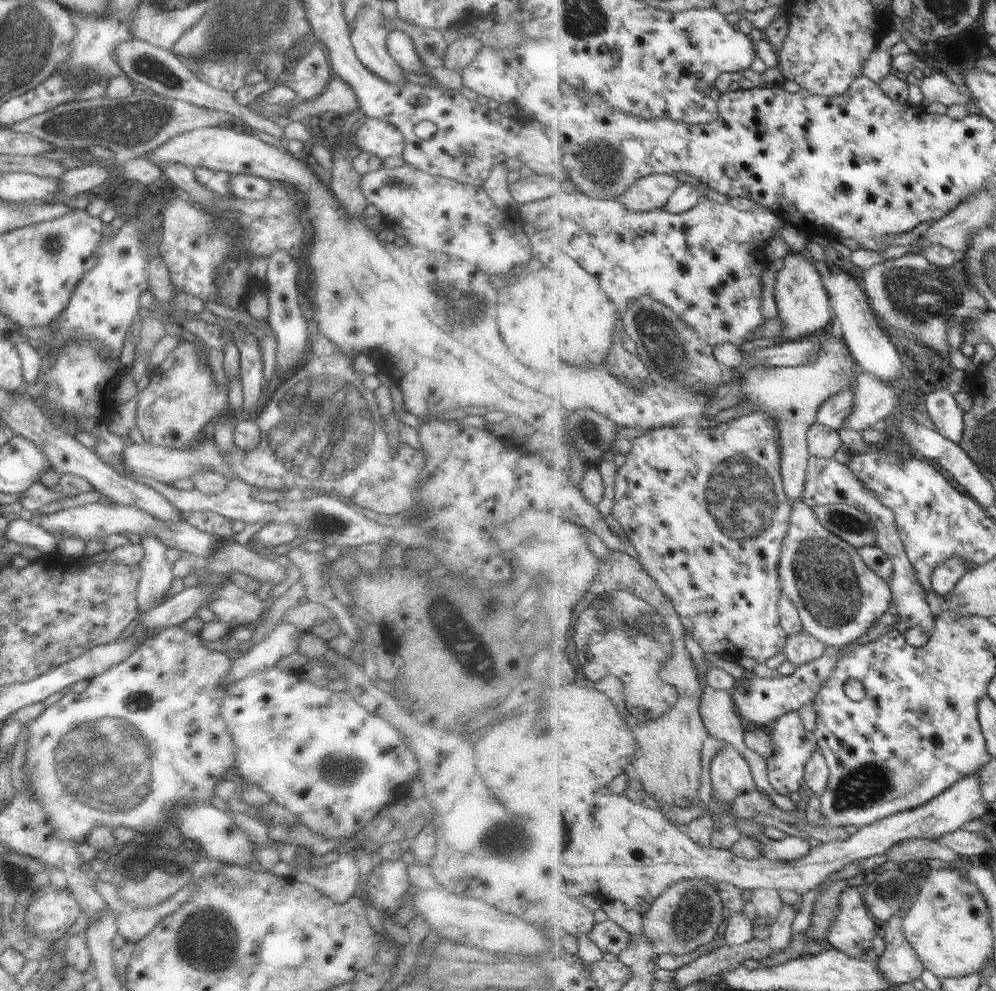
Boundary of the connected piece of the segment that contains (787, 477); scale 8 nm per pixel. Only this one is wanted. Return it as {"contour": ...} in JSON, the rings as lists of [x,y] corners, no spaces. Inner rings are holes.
{"contour":[[[839,333],[830,334],[830,338],[823,343],[823,348],[817,362],[802,367],[769,367],[761,370],[754,366],[752,370],[745,370],[739,365],[736,372],[744,374],[742,384],[743,398],[741,401],[748,406],[749,401],[755,410],[763,411],[772,416],[780,426],[781,466],[784,488],[790,503],[801,501],[804,497],[807,469],[810,457],[808,447],[808,432],[818,420],[818,410],[830,399],[853,387],[858,379],[858,366],[845,340],[841,341]]]}

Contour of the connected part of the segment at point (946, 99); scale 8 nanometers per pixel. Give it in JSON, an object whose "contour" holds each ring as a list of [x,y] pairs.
{"contour":[[[936,70],[929,77],[922,79],[920,90],[925,99],[940,102],[945,106],[961,104],[965,107],[969,104],[976,104],[975,97],[967,85],[953,84],[947,78],[947,74]]]}

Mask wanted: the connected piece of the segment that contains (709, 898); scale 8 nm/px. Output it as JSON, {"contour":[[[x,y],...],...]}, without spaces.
{"contour":[[[685,879],[670,886],[654,903],[650,911],[642,915],[642,932],[654,945],[659,955],[691,954],[697,948],[711,944],[717,930],[729,920],[730,913],[723,906],[717,888],[709,886],[706,880]]]}

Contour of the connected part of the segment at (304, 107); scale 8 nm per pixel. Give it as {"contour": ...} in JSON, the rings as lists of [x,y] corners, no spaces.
{"contour":[[[334,76],[316,98],[304,100],[287,114],[291,121],[303,122],[308,117],[318,116],[323,112],[327,112],[327,114],[334,112],[343,117],[356,108],[358,108],[358,102],[350,84],[341,77]]]}

